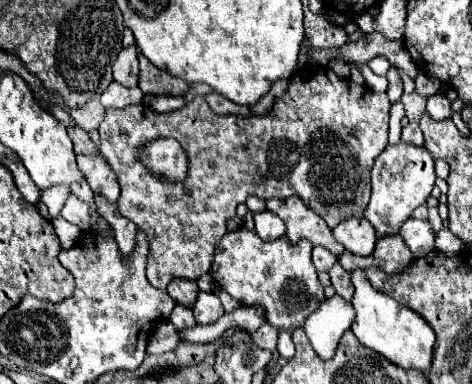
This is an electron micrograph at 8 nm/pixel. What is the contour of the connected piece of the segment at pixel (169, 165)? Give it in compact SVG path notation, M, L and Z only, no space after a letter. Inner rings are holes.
M160 138L156 142L148 142L140 152L144 164L152 168L156 174L162 174L168 180L182 180L188 170L188 160L182 146L172 138Z

